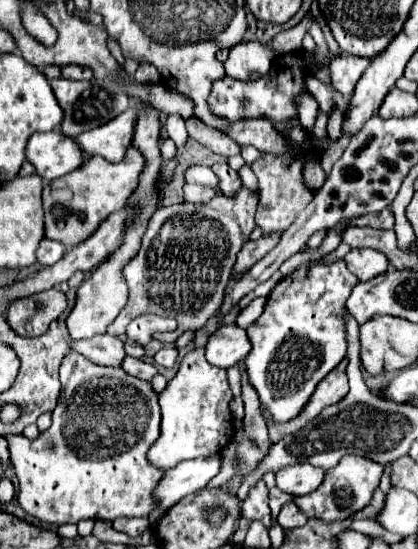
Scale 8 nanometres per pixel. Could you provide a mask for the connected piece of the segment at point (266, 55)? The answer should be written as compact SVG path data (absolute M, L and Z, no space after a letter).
M239 43L229 51L225 71L237 81L253 81L265 77L273 63L273 49L261 43Z

